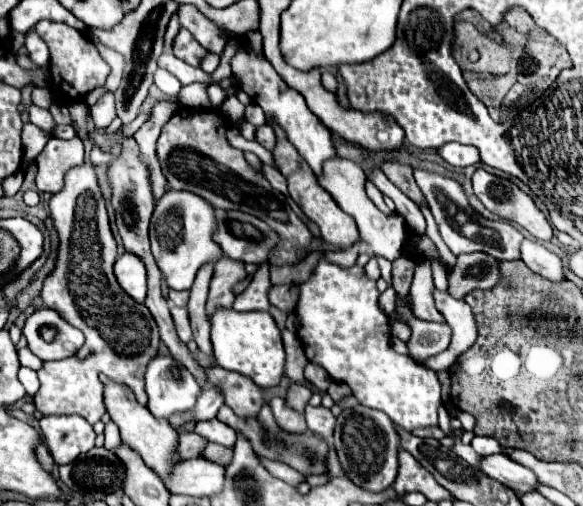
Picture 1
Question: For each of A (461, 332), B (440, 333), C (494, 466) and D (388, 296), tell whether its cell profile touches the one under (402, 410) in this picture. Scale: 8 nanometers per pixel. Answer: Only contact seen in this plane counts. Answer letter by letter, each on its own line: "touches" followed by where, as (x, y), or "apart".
A: touches (429, 367)
B: touches (415, 359)
C: apart
D: touches (380, 308)

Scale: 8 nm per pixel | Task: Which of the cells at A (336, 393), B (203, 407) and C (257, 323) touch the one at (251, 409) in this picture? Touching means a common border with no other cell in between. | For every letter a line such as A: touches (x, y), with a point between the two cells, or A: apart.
A: apart
B: touches (221, 391)
C: touches (242, 375)

